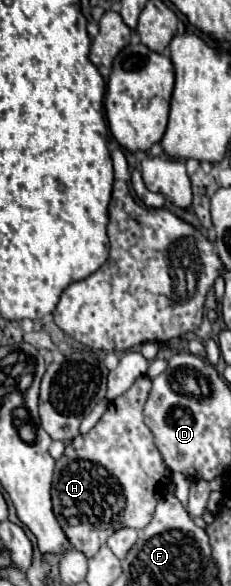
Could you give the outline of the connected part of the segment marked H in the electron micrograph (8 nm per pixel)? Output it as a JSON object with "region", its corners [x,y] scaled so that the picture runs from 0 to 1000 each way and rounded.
{"region":[[[606,642],[580,659],[476,686],[468,700],[442,706],[424,724],[381,737],[346,741],[312,751],[312,758],[286,765],[277,778],[242,785],[234,799],[234,819],[225,819],[225,860],[234,877],[294,915],[303,928],[372,945],[372,952],[398,952],[433,932],[459,928],[459,918],[537,901],[589,901],[615,904],[658,887],[675,860],[719,843],[719,826],[736,823],[736,805],[719,802],[701,778],[684,765],[667,761],[667,744],[641,734],[641,727],[615,717],[615,696],[632,689],[632,679],[649,672],[658,652],[641,642]]]}

